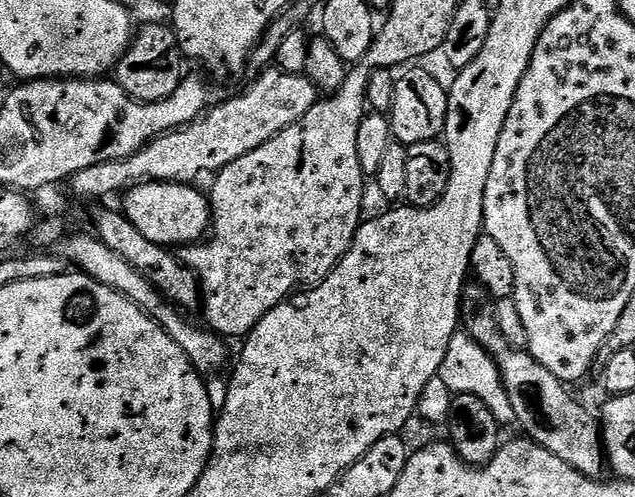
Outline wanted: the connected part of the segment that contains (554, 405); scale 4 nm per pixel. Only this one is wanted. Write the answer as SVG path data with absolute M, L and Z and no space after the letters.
M476 282L468 283L464 287L460 298L460 321L464 333L486 349L498 366L509 394L515 422L524 429L524 435L561 460L565 460L583 475L599 478L602 470L605 470L600 421L569 394L570 389L566 383L557 380L524 349L517 349L507 343L500 328L495 299Z

